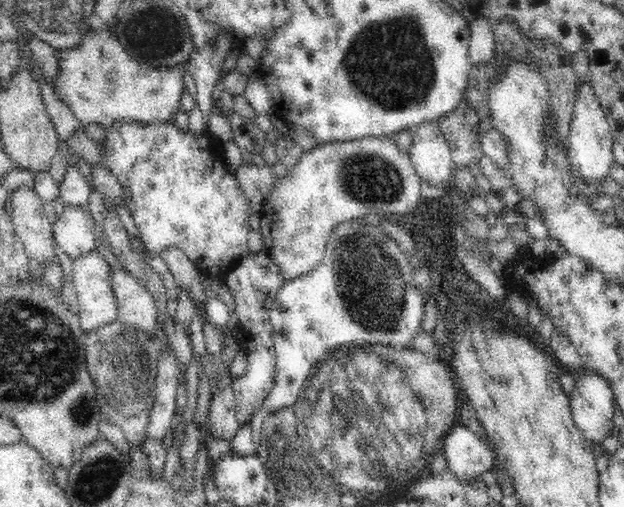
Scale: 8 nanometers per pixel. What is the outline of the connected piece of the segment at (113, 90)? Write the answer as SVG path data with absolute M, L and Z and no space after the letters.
M95 26L92 33L87 33L74 49L57 51L58 75L55 77L54 90L58 99L61 99L70 107L78 121L84 128L90 124L114 127L120 124L138 124L144 127L146 124L162 124L174 122L176 113L180 111L180 95L186 89L184 73L187 64L178 64L174 67L153 68L134 61L117 36L108 35L101 28Z

